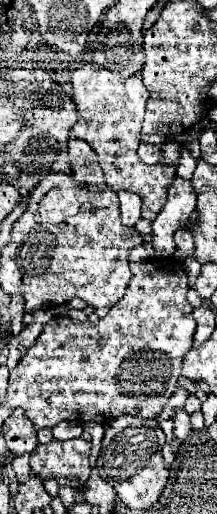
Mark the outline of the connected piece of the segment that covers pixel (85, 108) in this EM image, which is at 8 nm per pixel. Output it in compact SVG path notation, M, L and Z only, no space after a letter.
M81 62L79 68L71 74L71 86L73 86L71 98L79 114L79 120L73 126L71 134L91 144L91 148L99 156L103 178L115 192L127 190L141 196L143 200L141 216L153 222L167 200L167 186L175 176L175 166L167 166L161 162L147 166L137 156L145 102L149 98L149 90L143 86L141 76L137 74L131 78L123 78L117 76L117 72L111 72L93 62Z

